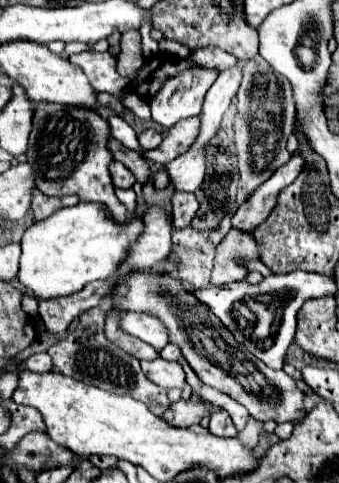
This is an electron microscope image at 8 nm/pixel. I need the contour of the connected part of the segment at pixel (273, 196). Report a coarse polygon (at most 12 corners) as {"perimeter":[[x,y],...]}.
{"perimeter":[[295,154],[261,184],[233,216],[233,226],[255,230],[279,192],[303,170]]}

